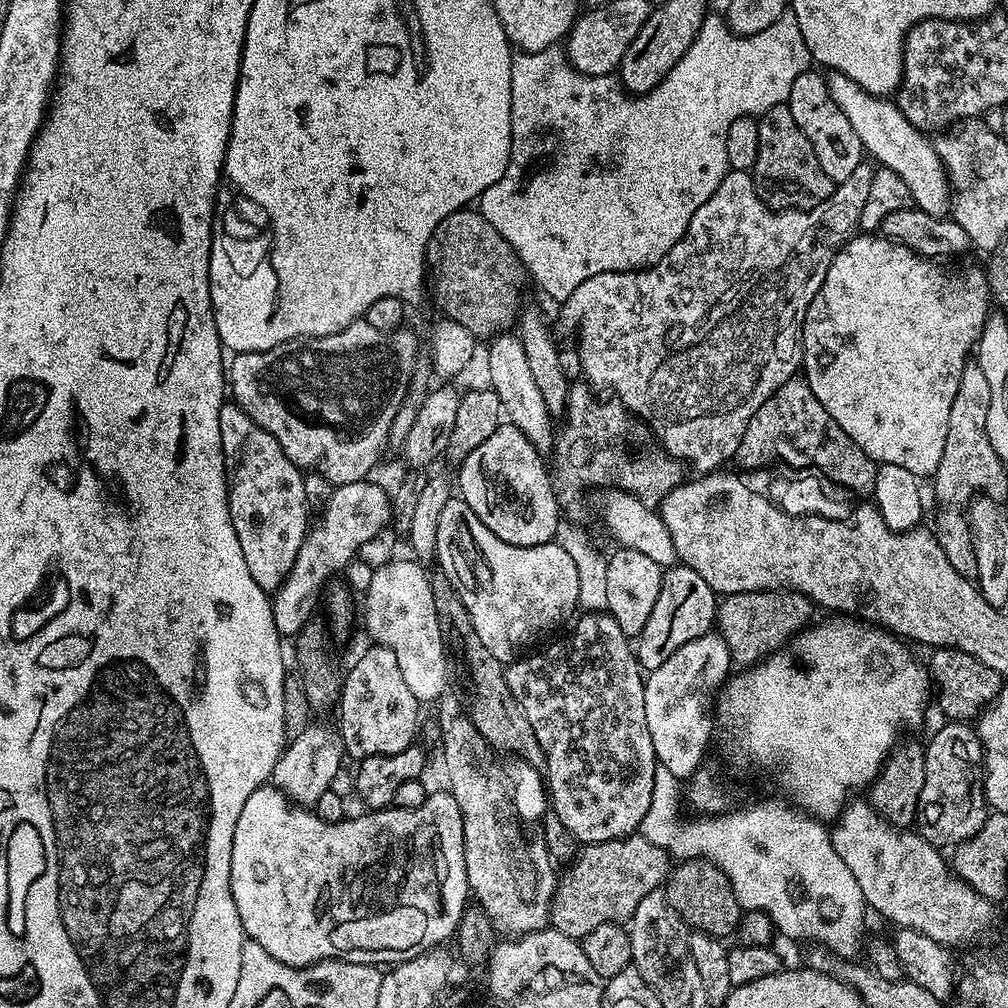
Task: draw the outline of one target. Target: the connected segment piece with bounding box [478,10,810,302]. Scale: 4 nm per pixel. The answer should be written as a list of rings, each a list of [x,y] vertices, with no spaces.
[[[784,11],[772,26],[768,26],[760,33],[749,36],[739,36],[732,32],[723,15],[709,14],[704,17],[702,26],[686,54],[682,54],[679,62],[666,74],[664,81],[654,90],[644,96],[634,96],[624,91],[619,79],[615,75],[584,76],[579,70],[568,63],[568,53],[563,47],[553,46],[544,48],[541,52],[517,51],[512,58],[510,70],[510,114],[512,115],[512,145],[510,146],[510,162],[506,166],[506,174],[494,182],[480,195],[478,211],[510,242],[516,251],[516,257],[522,261],[527,275],[536,279],[536,284],[555,302],[562,302],[574,294],[574,290],[586,278],[603,272],[634,272],[643,270],[649,264],[656,264],[684,236],[690,218],[714,190],[722,182],[724,175],[729,172],[728,164],[728,131],[732,123],[739,116],[759,118],[768,107],[768,100],[772,100],[772,92],[776,92],[776,84],[772,84],[772,72],[780,72],[780,80],[794,80],[798,74],[809,71],[810,57],[808,47],[802,38],[802,30],[798,30],[798,18],[792,11]]]

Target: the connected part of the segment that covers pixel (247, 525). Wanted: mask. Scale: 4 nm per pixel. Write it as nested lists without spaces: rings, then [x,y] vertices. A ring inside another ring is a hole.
[[[225,402],[218,410],[218,434],[222,434],[224,469],[228,475],[230,522],[234,522],[234,534],[238,534],[242,558],[246,558],[246,566],[254,582],[258,582],[264,592],[272,594],[294,566],[304,535],[310,527],[310,505],[304,485],[305,473],[294,462],[290,462],[290,458],[286,458],[286,450],[278,446],[278,438],[262,430],[262,426],[258,426],[258,422],[254,422],[254,418],[250,418],[250,414],[246,414],[246,410],[242,410],[234,402]]]

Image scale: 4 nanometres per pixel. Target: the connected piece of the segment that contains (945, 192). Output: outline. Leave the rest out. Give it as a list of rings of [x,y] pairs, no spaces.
[[[832,72],[827,77],[827,82],[834,102],[838,102],[842,114],[850,118],[850,126],[854,126],[858,133],[865,153],[869,157],[873,156],[871,159],[877,165],[889,168],[891,172],[898,174],[898,178],[902,178],[902,182],[906,182],[906,190],[910,190],[915,207],[931,216],[948,216],[950,185],[944,164],[936,152],[936,145],[931,139],[927,140],[924,137],[927,135],[904,117],[899,103],[862,90],[858,82],[846,78],[846,74],[841,72]]]

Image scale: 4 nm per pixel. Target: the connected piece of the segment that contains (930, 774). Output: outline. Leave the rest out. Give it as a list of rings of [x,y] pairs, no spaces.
[[[944,722],[924,748],[926,782],[916,807],[920,837],[937,846],[955,846],[979,832],[990,809],[984,796],[984,747],[968,722]]]

